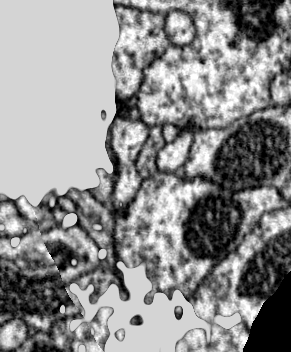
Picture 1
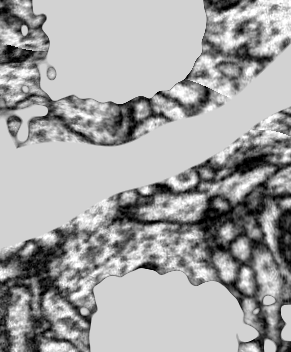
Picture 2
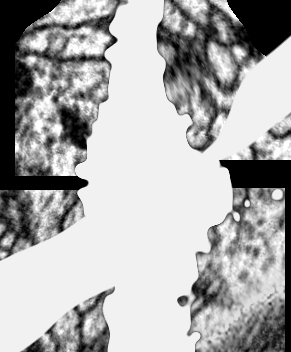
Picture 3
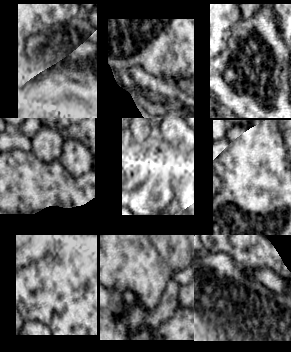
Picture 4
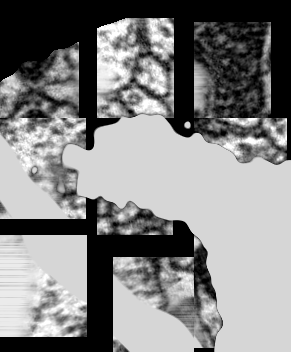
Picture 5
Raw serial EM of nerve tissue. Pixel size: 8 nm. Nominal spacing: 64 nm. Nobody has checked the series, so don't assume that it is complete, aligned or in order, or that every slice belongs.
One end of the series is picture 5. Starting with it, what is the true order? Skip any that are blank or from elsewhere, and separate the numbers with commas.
5, 1, 3, 2, 4

